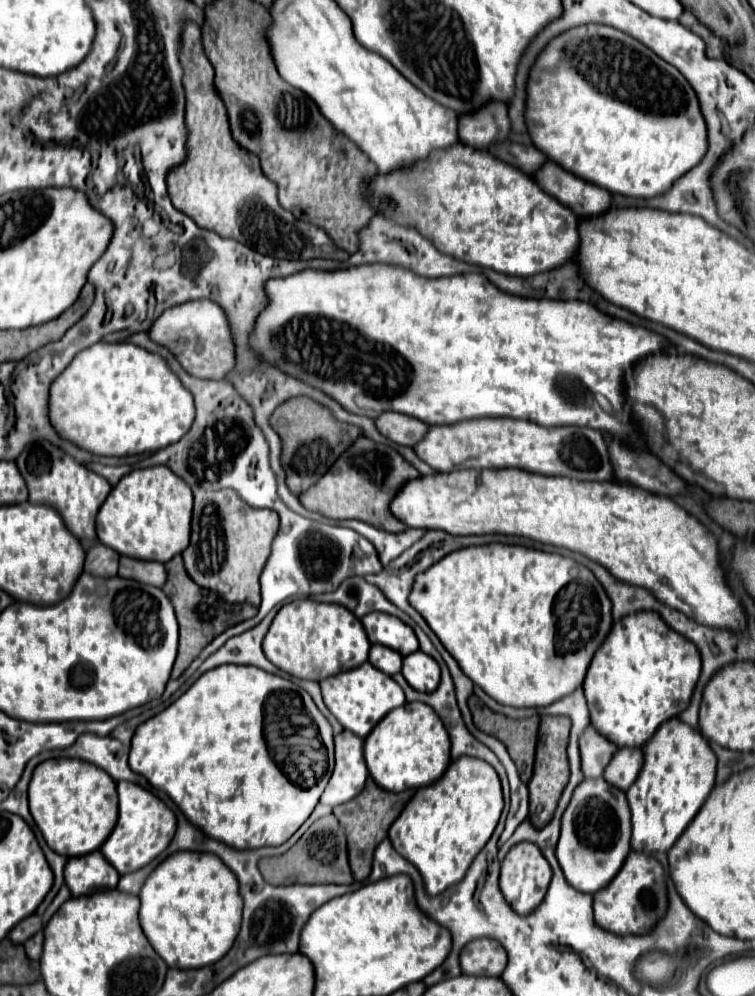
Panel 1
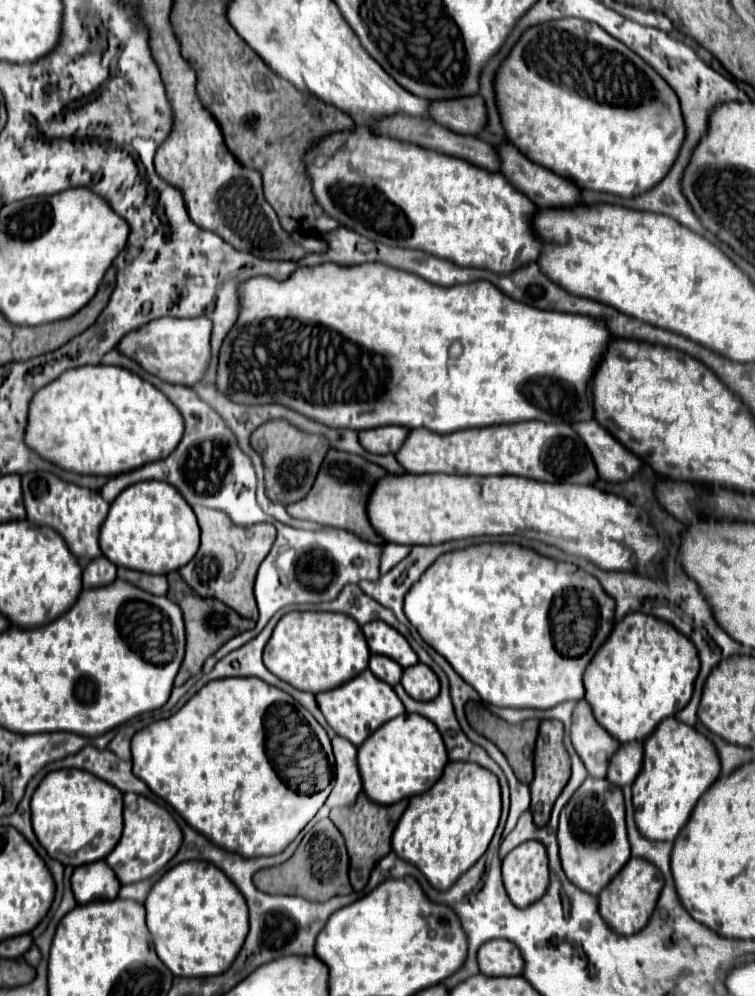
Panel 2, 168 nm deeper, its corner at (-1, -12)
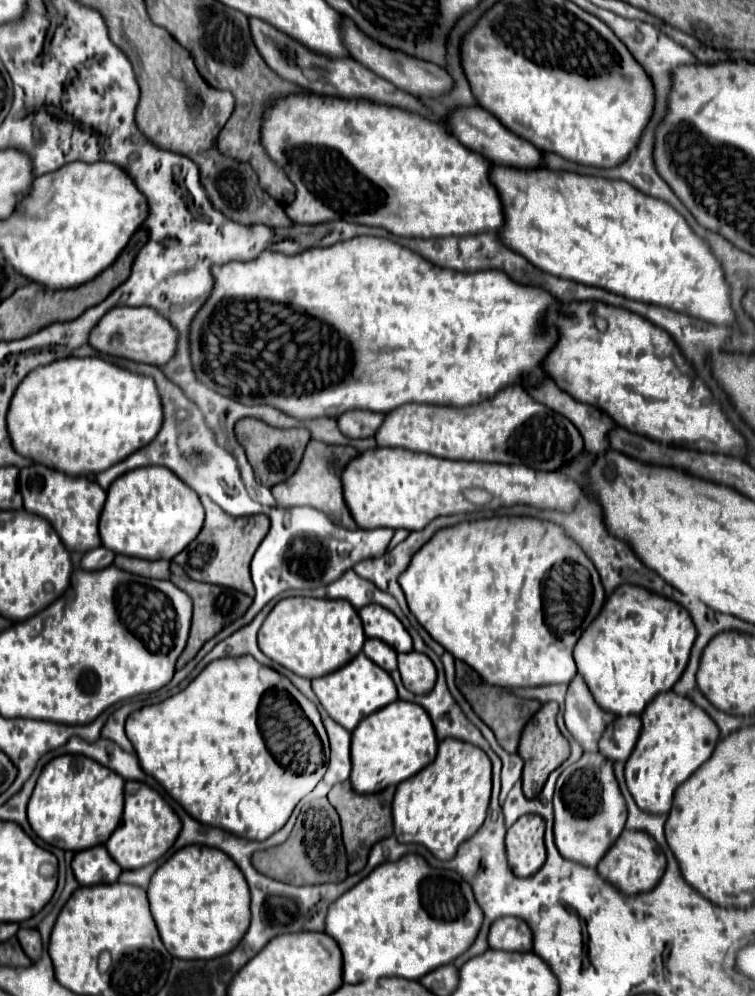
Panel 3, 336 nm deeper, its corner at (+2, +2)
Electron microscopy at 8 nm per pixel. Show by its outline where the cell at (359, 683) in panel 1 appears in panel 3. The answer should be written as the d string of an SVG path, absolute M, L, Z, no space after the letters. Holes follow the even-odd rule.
M362 652L354 660L350 660L346 666L342 666L340 670L326 674L322 678L314 678L312 690L316 692L320 704L328 712L328 716L350 732L358 726L358 722L362 718L388 706L390 702L398 700L398 692L396 692L396 686L394 686L394 680L390 678L390 674L386 670L382 670L380 666L376 666L372 660L368 660Z

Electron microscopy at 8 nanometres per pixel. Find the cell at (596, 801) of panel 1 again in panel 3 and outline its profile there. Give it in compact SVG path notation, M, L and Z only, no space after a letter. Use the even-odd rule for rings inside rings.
M584 752L584 756L568 766L554 792L554 840L560 854L576 864L596 868L600 858L618 840L626 824L626 804L620 794L612 762L602 754Z

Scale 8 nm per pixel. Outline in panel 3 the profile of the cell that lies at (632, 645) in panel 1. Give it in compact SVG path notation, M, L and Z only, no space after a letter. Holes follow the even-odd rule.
M622 584L580 636L574 660L600 708L614 716L642 714L648 702L680 680L694 640L694 622L682 606L640 586Z

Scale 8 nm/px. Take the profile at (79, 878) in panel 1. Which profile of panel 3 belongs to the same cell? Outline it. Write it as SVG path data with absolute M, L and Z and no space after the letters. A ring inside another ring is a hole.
M94 846L74 856L72 872L80 886L94 886L116 882L122 868L112 860L104 846Z

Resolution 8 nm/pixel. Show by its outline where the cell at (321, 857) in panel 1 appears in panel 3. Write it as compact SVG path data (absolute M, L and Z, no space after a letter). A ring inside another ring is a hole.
M326 798L308 804L300 812L290 838L280 846L256 852L252 856L252 866L268 878L288 882L294 886L342 882L348 876L346 852L344 852L342 834L340 834L340 820L332 804Z

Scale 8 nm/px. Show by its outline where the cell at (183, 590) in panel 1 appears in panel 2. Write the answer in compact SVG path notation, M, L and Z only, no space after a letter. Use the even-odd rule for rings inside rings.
M171 572L167 574L167 580L169 580L169 592L167 596L177 602L185 614L185 628L187 628L187 652L185 652L185 660L183 660L183 666L175 678L175 686L183 686L191 676L195 676L203 662L215 654L227 640L231 640L233 636L245 632L245 630L251 630L255 626L253 620L247 620L243 616L239 616L235 610L231 610L229 606L225 606L223 602L215 600L215 598L201 598L199 594L195 594L185 582L183 578L179 576L179 572Z

